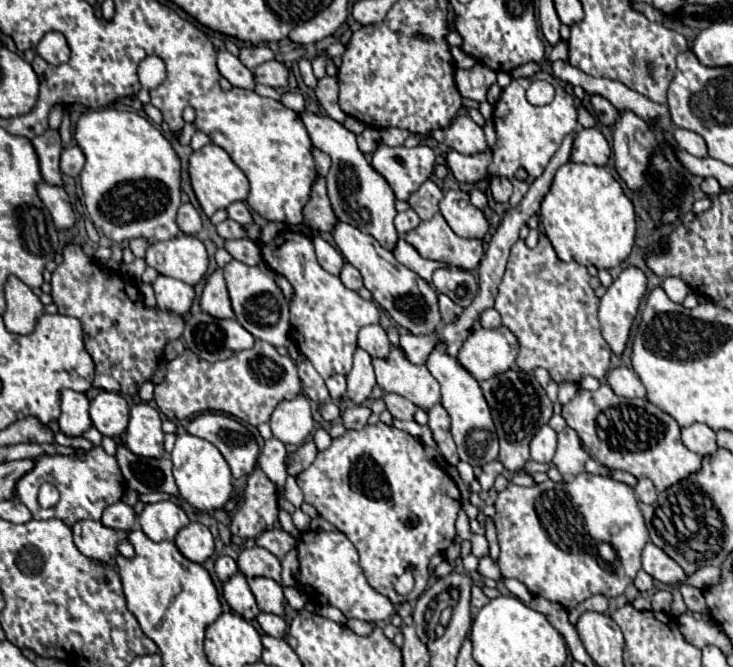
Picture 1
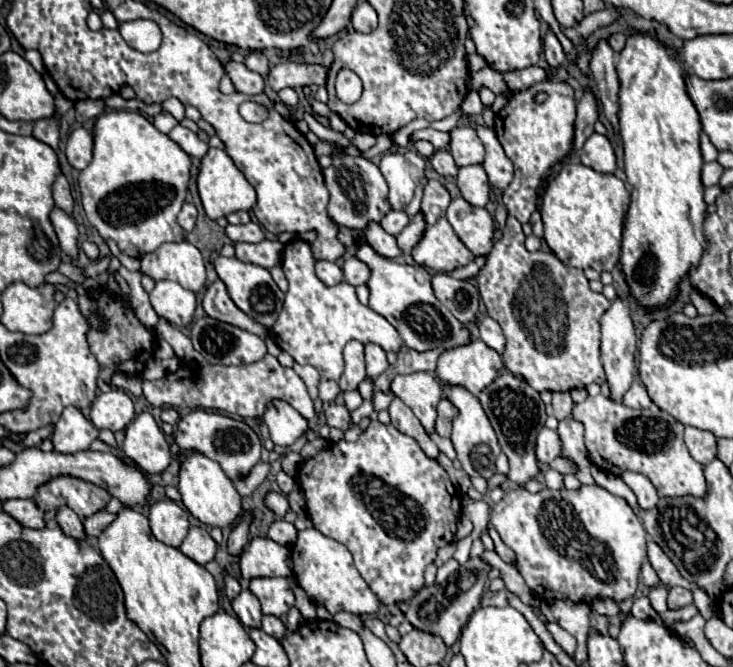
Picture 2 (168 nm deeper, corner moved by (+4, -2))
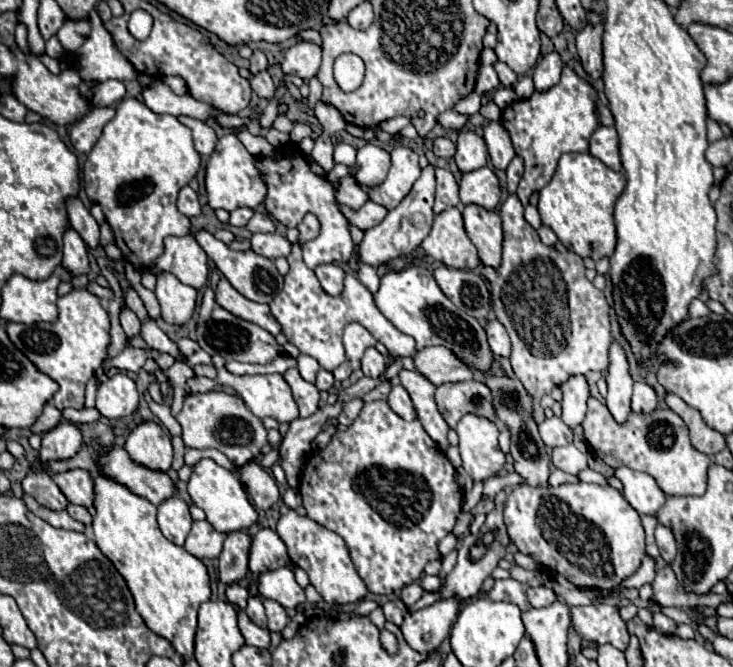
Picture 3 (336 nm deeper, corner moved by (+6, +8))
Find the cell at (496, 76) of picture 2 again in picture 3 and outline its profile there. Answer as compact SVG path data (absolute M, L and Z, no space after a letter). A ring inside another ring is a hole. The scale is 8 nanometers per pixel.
M496 62L496 64L494 64L494 68L496 68L496 72L498 72L498 78L500 78L502 86L512 86L512 84L514 84L514 80L518 80L518 78L516 78L516 74L514 74L506 64Z

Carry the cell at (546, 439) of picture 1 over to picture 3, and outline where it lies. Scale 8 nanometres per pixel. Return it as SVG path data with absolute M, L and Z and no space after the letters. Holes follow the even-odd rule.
M556 416L546 418L540 426L540 436L546 446L556 448L556 446L566 446L572 442L572 430Z

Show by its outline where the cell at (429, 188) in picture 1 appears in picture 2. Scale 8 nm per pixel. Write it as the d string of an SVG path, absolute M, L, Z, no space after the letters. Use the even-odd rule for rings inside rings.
M428 180L424 186L424 198L420 206L420 214L424 214L426 224L434 224L438 218L446 214L446 208L450 204L448 190L438 180Z

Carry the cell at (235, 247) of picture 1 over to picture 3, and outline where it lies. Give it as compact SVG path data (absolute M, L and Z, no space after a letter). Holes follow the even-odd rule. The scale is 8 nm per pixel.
M252 234L250 244L256 254L272 258L272 260L278 256L288 256L292 248L292 244L280 234Z

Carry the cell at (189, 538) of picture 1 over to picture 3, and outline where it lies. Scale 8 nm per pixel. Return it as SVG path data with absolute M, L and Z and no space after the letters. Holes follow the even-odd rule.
M202 520L192 524L184 548L192 556L204 560L204 558L218 558L222 552L222 544L224 544L224 534L216 532L206 520Z

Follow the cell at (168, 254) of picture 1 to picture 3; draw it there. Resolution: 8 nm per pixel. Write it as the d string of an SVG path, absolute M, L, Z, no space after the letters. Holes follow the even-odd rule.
M188 234L182 238L166 238L164 254L156 260L150 272L170 272L180 282L200 290L208 284L208 256L198 242Z

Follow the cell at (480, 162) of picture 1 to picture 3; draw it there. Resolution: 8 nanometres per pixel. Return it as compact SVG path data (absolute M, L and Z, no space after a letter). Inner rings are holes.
M480 168L462 176L460 202L464 206L478 204L486 210L496 210L500 202L500 180L490 168Z

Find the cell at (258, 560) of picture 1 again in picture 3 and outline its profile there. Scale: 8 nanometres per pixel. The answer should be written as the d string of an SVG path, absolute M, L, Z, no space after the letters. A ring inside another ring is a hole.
M262 528L254 538L252 538L252 548L250 548L250 572L262 574L268 570L282 568L290 562L286 544L280 540L280 536L270 530Z

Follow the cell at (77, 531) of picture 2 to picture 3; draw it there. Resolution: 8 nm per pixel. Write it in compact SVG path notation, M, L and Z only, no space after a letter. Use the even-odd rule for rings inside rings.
M28 472L22 480L22 490L24 494L36 498L38 504L52 508L52 510L64 510L68 504L66 496L54 484L48 472Z

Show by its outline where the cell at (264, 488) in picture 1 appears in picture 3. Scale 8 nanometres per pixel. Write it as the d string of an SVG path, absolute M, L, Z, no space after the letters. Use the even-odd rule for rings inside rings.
M232 532L226 536L224 550L218 558L218 576L230 586L240 582L248 572L248 552L252 538L246 532Z

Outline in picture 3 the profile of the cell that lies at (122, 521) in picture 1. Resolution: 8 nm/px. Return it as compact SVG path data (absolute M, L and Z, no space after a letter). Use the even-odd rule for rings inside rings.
M68 504L68 514L74 518L74 520L78 520L78 522L82 522L82 524L86 524L88 528L90 528L90 524L92 524L92 516L88 514L88 510L84 508L84 506L76 506L76 504Z

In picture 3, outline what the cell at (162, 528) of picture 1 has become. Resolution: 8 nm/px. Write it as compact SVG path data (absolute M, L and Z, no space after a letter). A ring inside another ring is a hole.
M178 496L168 498L164 504L158 506L158 526L170 542L174 542L176 546L184 546L186 536L192 528L188 504Z

